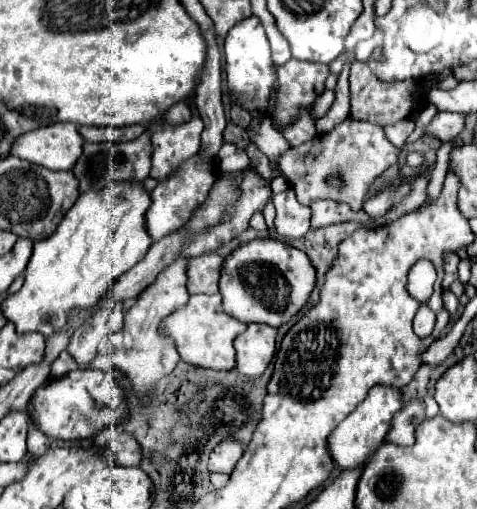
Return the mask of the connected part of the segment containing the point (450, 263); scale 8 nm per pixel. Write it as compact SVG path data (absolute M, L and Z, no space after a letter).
M444 253L444 281L442 281L444 289L448 289L450 283L458 279L458 261L460 257L456 253Z

